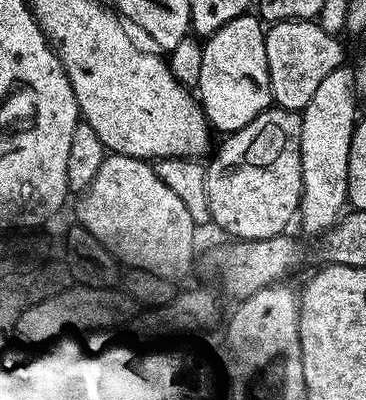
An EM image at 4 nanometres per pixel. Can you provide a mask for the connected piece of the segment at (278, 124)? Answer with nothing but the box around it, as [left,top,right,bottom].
[206,107,302,239]

